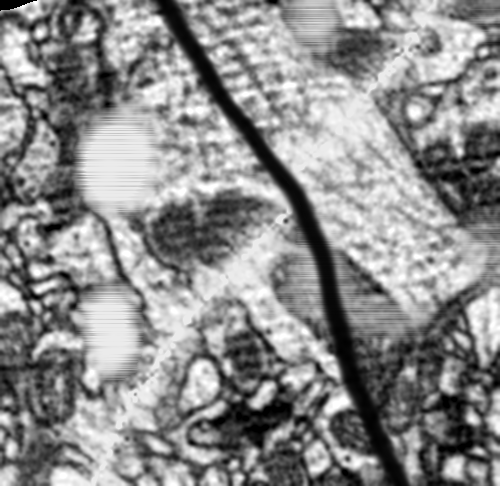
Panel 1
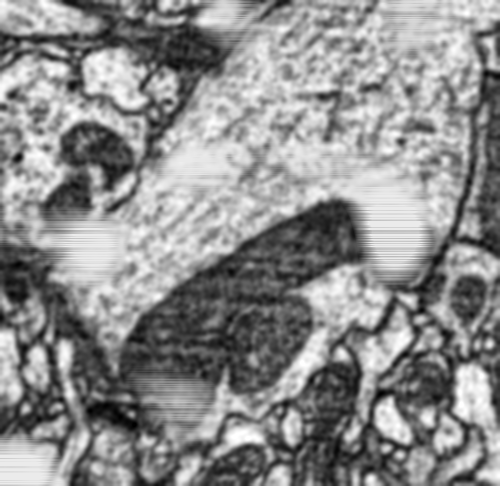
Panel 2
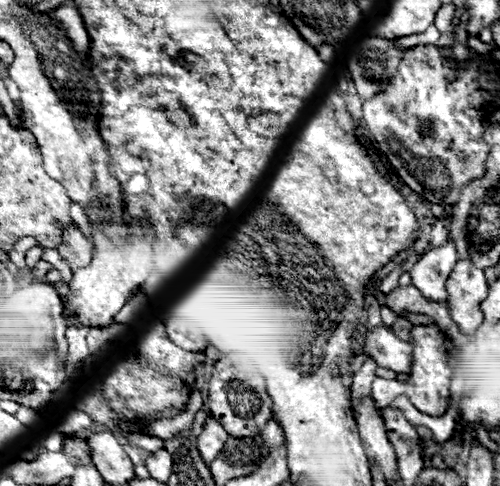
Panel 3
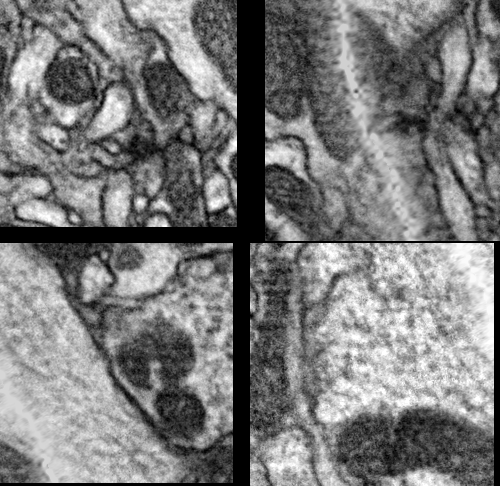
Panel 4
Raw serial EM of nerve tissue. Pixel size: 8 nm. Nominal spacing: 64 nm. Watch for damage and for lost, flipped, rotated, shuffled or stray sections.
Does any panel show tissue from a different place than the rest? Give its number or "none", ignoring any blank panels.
none

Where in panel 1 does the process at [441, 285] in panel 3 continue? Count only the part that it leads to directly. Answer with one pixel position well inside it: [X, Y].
[484, 312]

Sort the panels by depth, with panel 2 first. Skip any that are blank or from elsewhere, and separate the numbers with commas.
2, 4, 1, 3

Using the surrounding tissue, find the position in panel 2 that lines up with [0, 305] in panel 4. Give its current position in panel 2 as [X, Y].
[251, 120]

